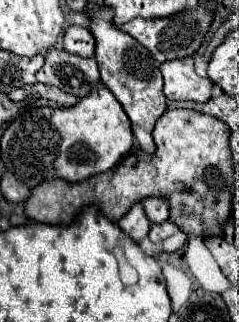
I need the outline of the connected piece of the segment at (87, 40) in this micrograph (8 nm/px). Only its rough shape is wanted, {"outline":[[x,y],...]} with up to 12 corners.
{"outline":[[70,26],[64,50],[94,56],[94,36],[88,28]]}

